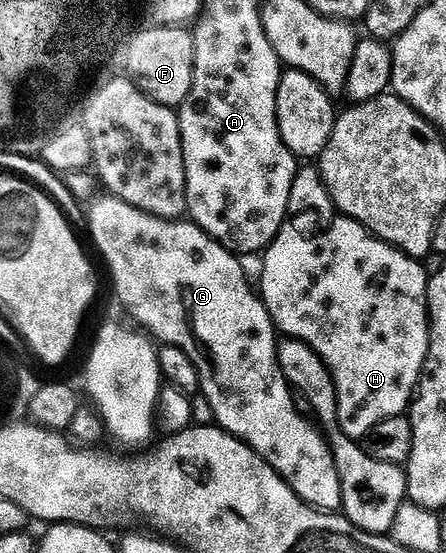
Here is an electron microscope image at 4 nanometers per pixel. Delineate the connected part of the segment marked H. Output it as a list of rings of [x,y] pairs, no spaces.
[[[338,217],[334,221],[335,223],[327,231],[322,231],[319,235],[305,235],[304,232],[290,227],[291,225],[283,226],[278,236],[271,241],[261,256],[263,259],[260,298],[265,303],[275,328],[283,336],[307,343],[326,363],[326,367],[334,379],[335,393],[338,394],[338,413],[342,418],[342,431],[353,441],[362,441],[380,421],[386,421],[388,417],[406,415],[410,400],[418,390],[418,378],[422,376],[422,365],[426,360],[430,344],[430,312],[426,310],[428,271],[422,268],[423,264],[419,260],[405,255],[403,251],[396,249],[391,243],[384,242],[383,239],[377,239],[367,227],[360,225],[356,220]]]

